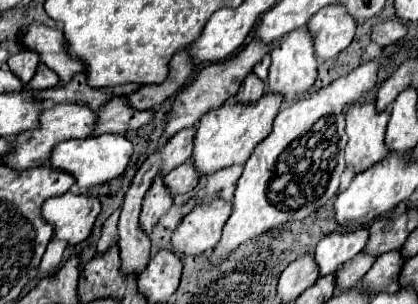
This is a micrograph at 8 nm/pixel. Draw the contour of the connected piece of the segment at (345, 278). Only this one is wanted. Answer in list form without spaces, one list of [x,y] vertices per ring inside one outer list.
[[[359,252],[355,258],[351,258],[347,264],[343,264],[343,268],[337,270],[337,288],[353,288],[357,282],[361,282],[361,278],[373,266],[375,260],[377,260],[377,256]]]

